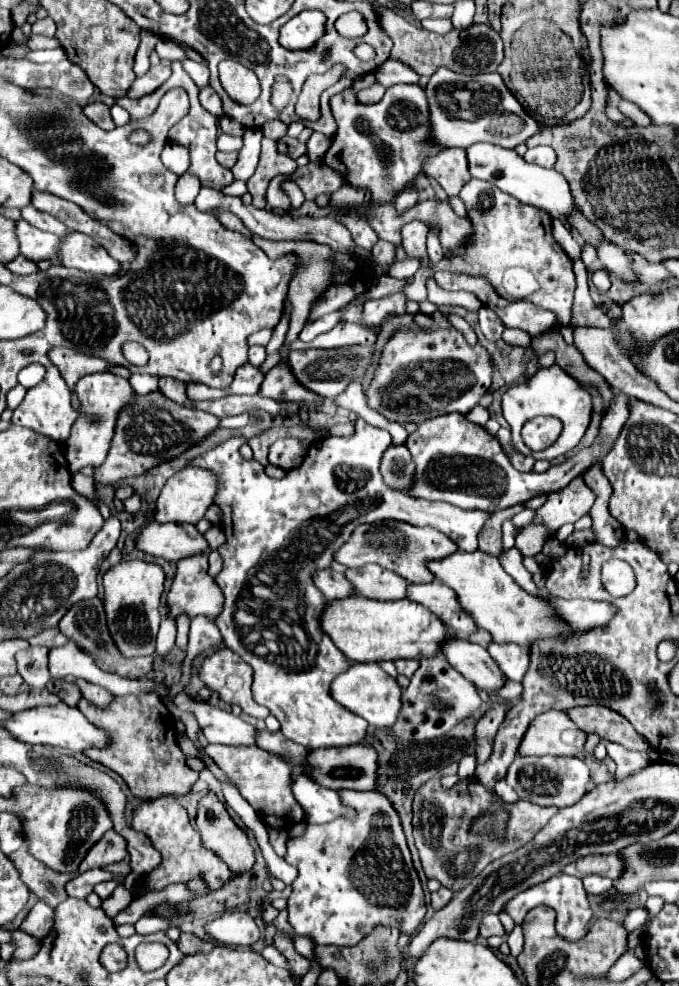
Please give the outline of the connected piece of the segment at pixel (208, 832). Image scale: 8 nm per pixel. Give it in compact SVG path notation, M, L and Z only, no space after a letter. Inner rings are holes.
M209 791L199 801L195 825L197 825L197 831L199 831L201 841L205 843L205 847L209 847L209 851L217 853L217 857L221 857L221 861L225 865L229 865L231 871L235 871L235 873L247 873L247 871L251 871L251 867L255 865L255 851L253 851L249 839L247 839L247 847L243 847L243 843L245 843L243 831L235 825L235 821L231 819L231 815L227 813L227 809L223 807L223 803L217 799L215 793Z

